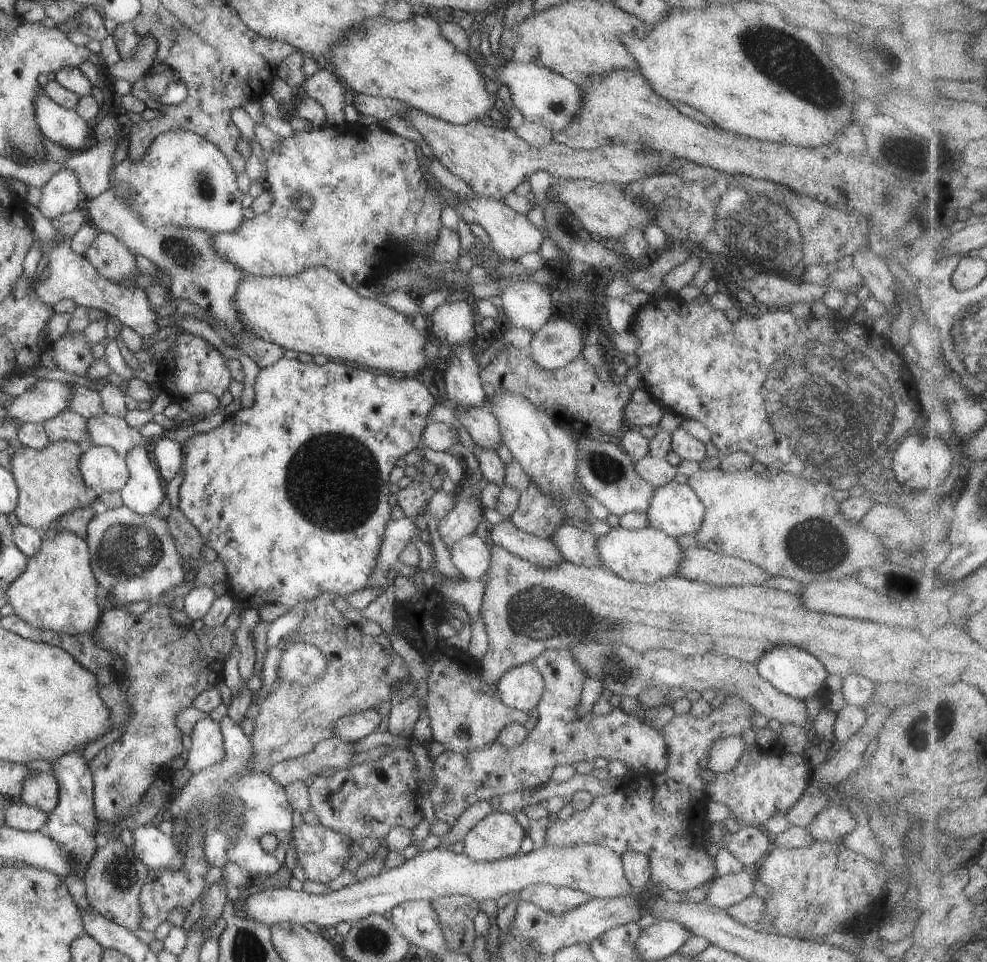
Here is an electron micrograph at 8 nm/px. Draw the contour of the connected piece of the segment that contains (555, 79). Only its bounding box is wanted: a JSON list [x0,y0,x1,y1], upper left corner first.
[494,61,581,130]

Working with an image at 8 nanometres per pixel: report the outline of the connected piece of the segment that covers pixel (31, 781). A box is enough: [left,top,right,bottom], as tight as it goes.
[19,773,58,814]

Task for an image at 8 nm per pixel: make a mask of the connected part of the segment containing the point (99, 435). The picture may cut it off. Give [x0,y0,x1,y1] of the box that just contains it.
[84,413,143,456]

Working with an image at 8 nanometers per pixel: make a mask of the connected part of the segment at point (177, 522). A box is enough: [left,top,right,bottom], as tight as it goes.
[166,507,204,568]

